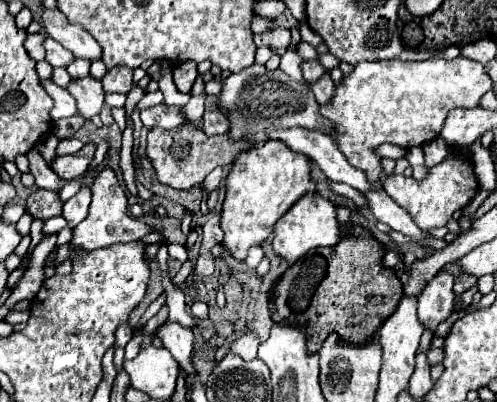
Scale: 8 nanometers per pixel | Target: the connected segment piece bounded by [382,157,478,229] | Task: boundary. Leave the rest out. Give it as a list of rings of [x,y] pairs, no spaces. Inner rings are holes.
[[[450,157],[442,161],[440,165],[432,167],[428,177],[424,181],[414,181],[414,177],[406,175],[390,175],[382,183],[384,191],[410,213],[416,225],[420,229],[426,229],[428,225],[446,225],[452,219],[452,213],[456,209],[462,209],[472,201],[472,197],[478,191],[478,181],[474,175],[474,167],[470,159],[464,157]]]

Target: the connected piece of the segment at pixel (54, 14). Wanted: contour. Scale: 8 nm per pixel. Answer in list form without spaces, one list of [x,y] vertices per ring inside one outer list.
[[[44,9],[40,25],[48,37],[72,51],[74,57],[82,57],[88,61],[100,57],[100,45],[96,45],[92,35],[80,25],[68,23],[68,19],[58,9]]]

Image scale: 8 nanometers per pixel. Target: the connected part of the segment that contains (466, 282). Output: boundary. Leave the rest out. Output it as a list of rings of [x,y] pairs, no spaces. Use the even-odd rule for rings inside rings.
[[[460,275],[454,281],[454,293],[460,295],[460,293],[468,291],[470,287],[474,287],[474,285],[476,285],[476,277],[472,277],[472,275]]]

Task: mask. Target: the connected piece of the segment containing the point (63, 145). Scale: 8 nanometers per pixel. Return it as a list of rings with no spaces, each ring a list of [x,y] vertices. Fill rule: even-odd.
[[[64,139],[64,141],[60,141],[60,145],[56,147],[56,155],[72,155],[72,153],[76,153],[80,147],[82,147],[82,141],[78,141],[78,139]]]

